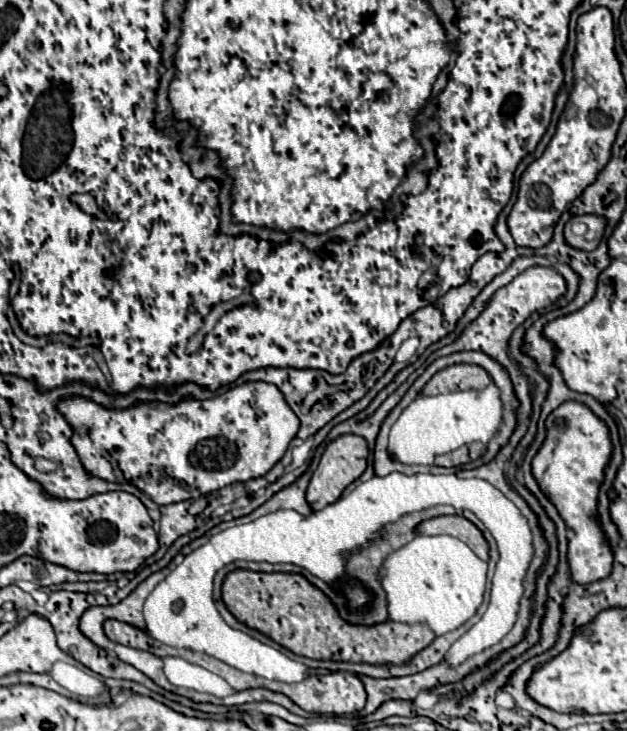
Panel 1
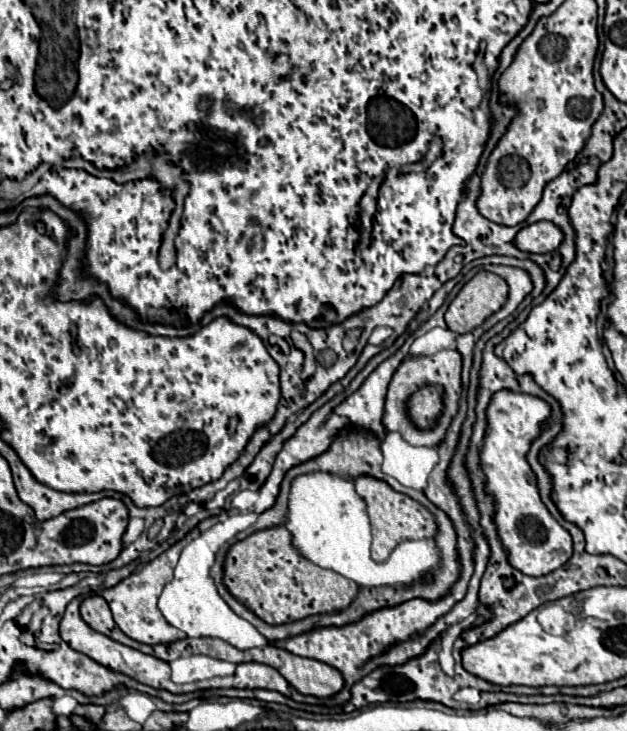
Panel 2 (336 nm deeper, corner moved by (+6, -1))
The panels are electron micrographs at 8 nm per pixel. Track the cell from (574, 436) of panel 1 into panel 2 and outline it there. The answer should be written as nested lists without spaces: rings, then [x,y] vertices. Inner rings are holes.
[[[501,390],[493,396],[487,410],[489,430],[485,436],[481,466],[487,474],[487,492],[497,500],[497,528],[503,546],[509,552],[509,562],[527,576],[545,576],[561,568],[573,556],[571,534],[551,516],[539,496],[537,476],[527,462],[531,444],[549,428],[551,406],[531,394],[515,394]],[[545,536],[547,542],[545,542]]]

